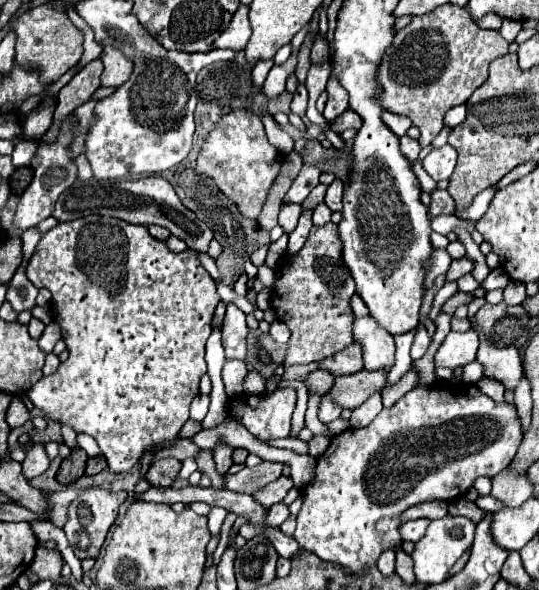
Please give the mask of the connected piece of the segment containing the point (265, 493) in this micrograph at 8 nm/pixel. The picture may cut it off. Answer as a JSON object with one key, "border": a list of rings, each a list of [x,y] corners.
{"border":[[[281,476],[281,478],[277,478],[275,482],[269,482],[269,484],[263,486],[261,490],[253,492],[253,500],[259,502],[261,506],[269,508],[269,506],[281,502],[291,488],[293,488],[293,480],[287,478],[287,476]]]}

